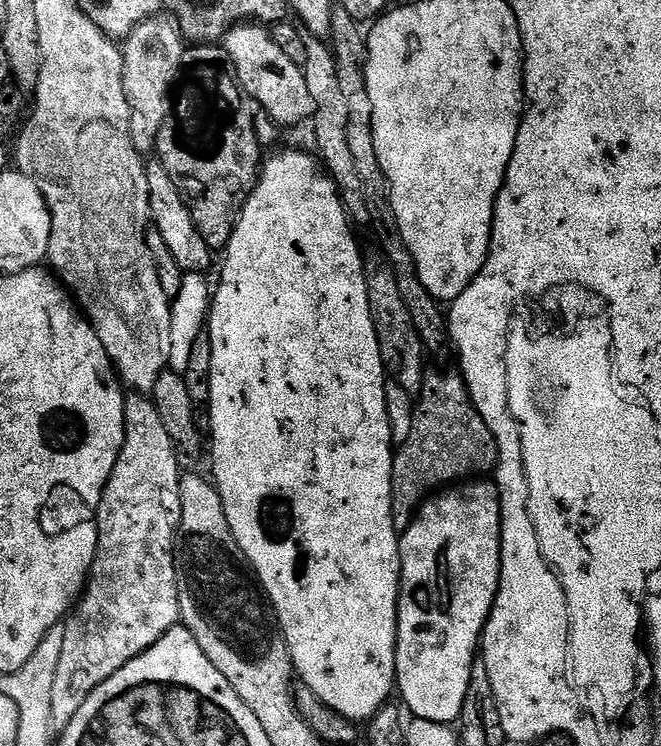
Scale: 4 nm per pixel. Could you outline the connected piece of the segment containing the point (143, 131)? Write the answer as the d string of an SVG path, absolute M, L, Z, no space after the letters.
M161 14L142 22L123 41L124 89L130 102L130 124L136 149L142 154L157 147L166 114L170 114L172 90L180 73L180 63L186 51L186 37L177 21Z

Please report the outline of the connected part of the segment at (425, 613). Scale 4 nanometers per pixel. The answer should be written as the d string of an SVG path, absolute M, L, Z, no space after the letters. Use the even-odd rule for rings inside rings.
M472 478L467 482L448 486L439 494L433 494L420 505L412 524L400 536L400 597L396 611L396 683L398 696L404 699L403 707L413 712L417 721L430 724L455 725L463 714L467 687L470 684L472 664L478 659L478 649L482 644L484 627L496 601L496 591L500 588L500 489L488 478Z

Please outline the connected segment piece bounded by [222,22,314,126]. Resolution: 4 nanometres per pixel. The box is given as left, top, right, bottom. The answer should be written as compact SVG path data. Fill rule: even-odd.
M241 22L228 31L222 46L232 59L232 65L245 93L251 97L259 111L261 108L268 115L265 117L271 123L277 126L300 124L307 116L309 119L313 115L310 89L306 86L303 67L287 57L278 47L278 42L274 42L267 27L255 22Z

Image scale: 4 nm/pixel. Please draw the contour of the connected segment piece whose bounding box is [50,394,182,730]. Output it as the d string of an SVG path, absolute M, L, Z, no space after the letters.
M144 394L129 395L124 401L124 445L104 488L100 511L96 513L96 525L100 527L96 561L88 571L86 591L63 621L66 638L62 638L58 674L54 674L54 690L50 694L53 729L63 730L74 714L82 710L82 702L86 702L106 678L118 674L122 666L141 656L181 623L175 554L182 514L181 475L176 447L170 442L170 434L166 434L155 403Z

